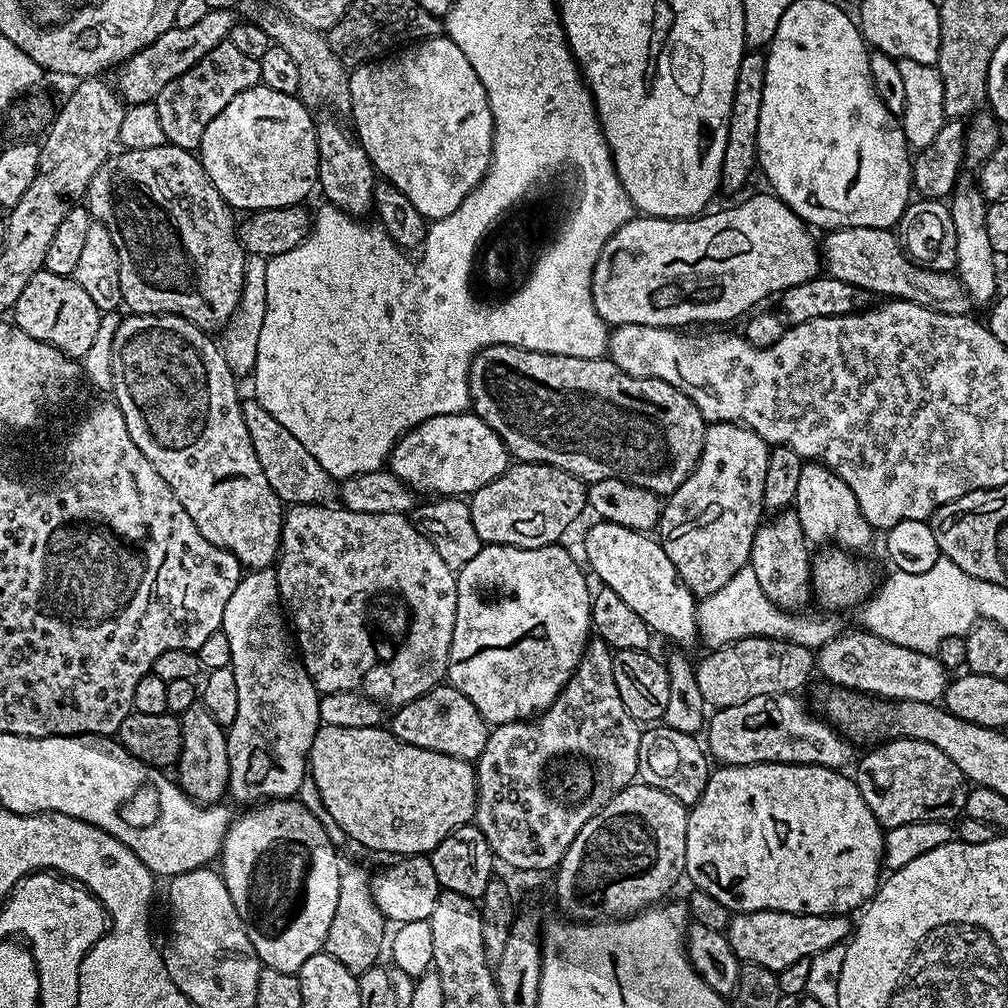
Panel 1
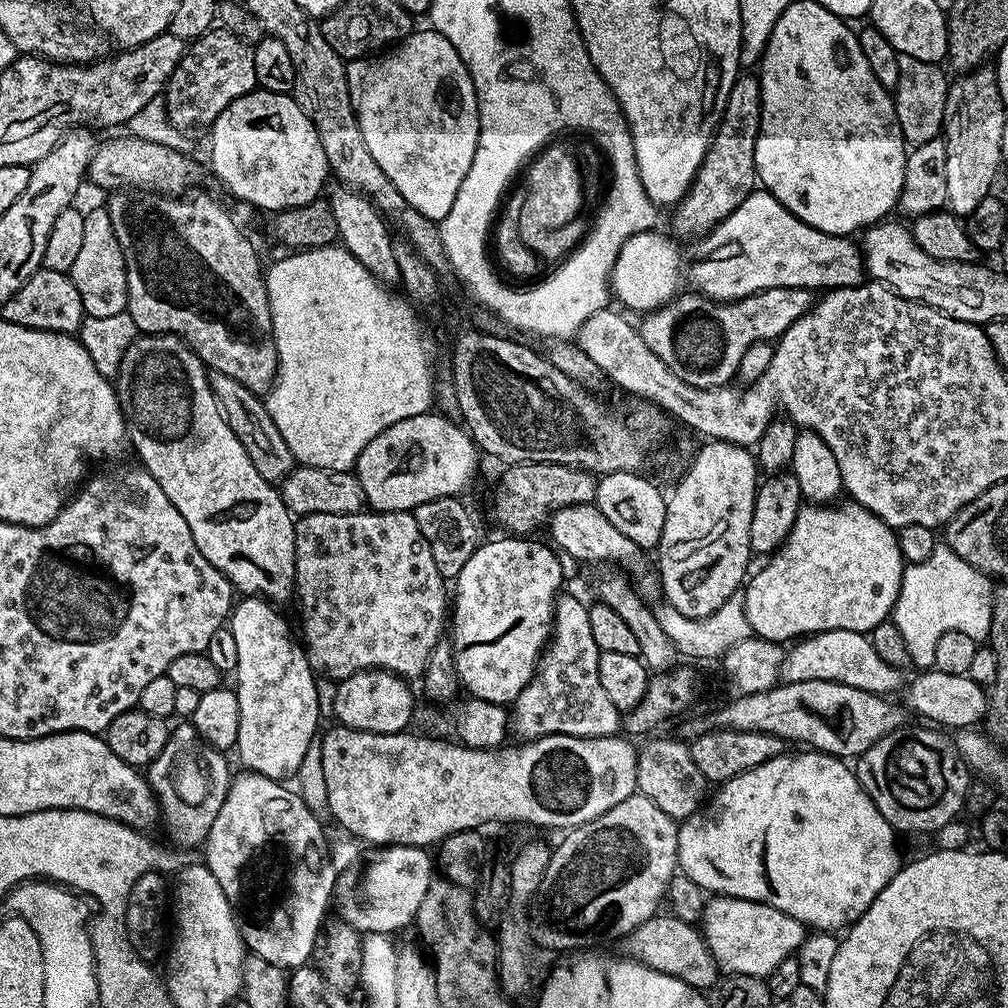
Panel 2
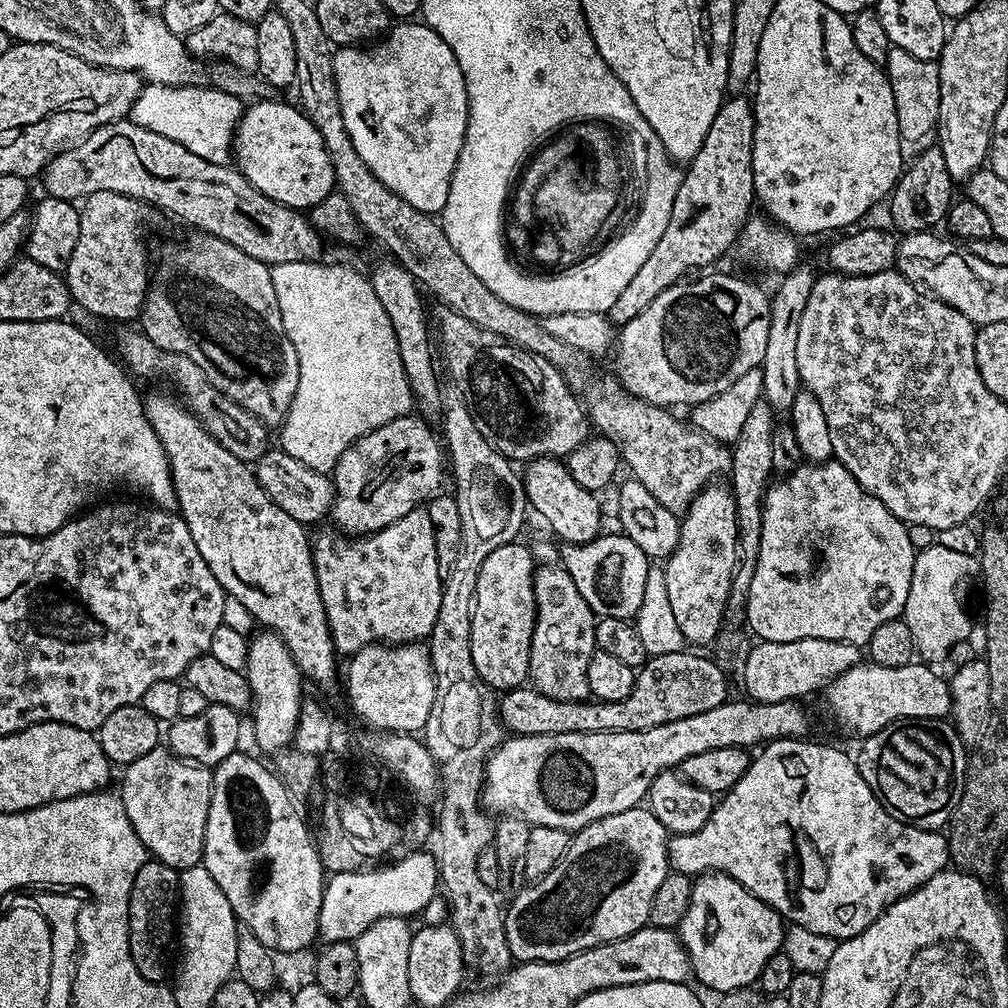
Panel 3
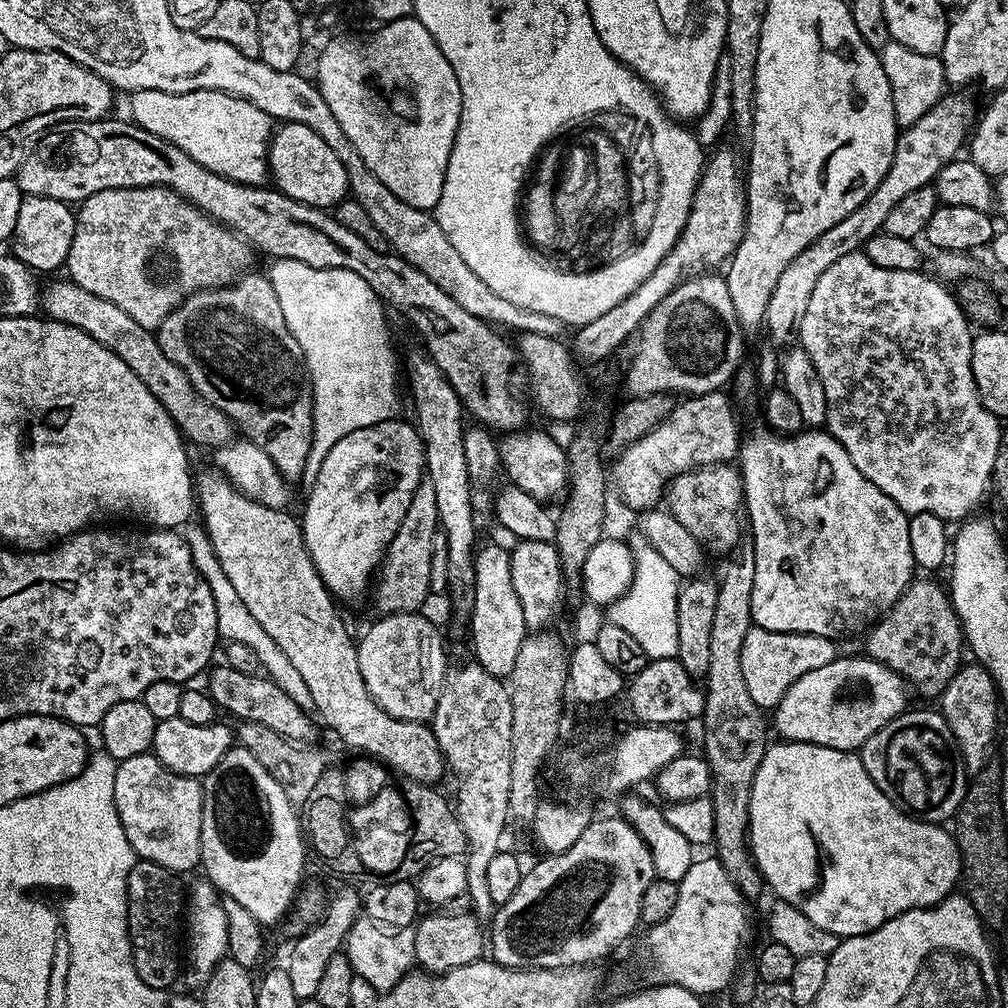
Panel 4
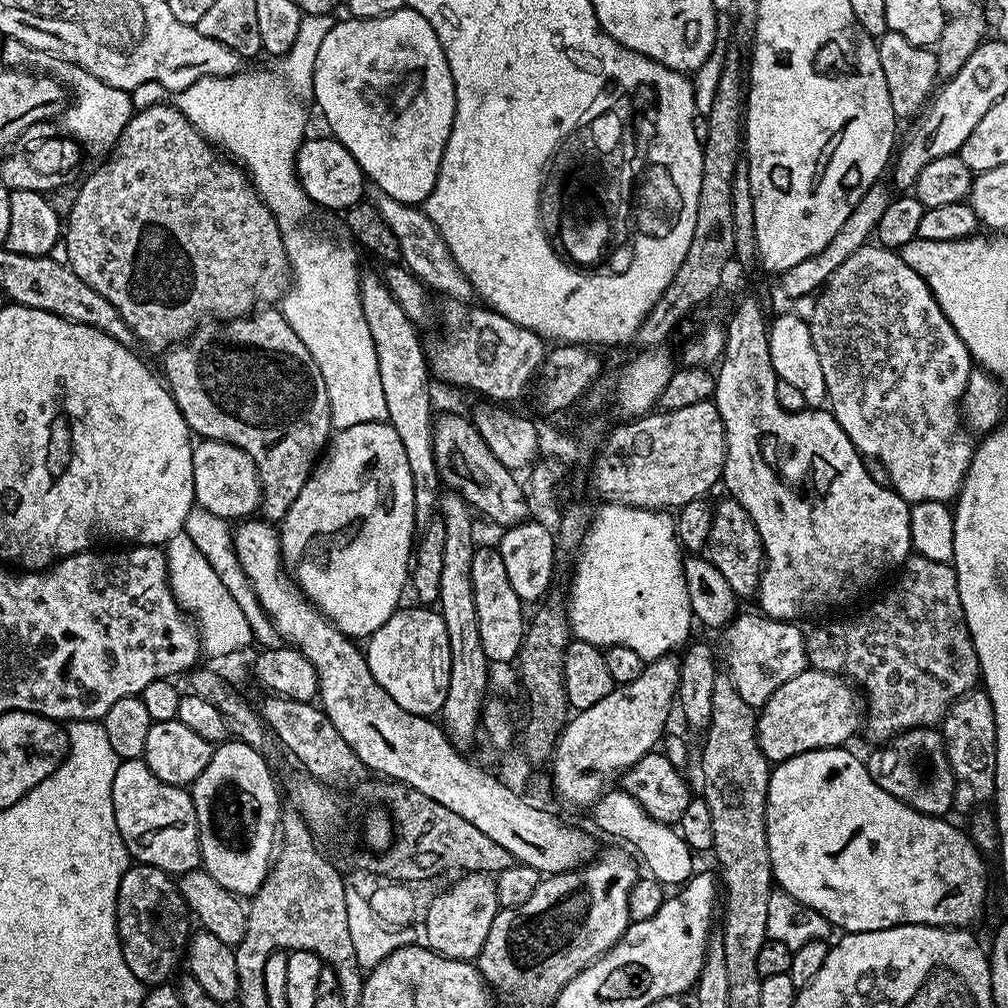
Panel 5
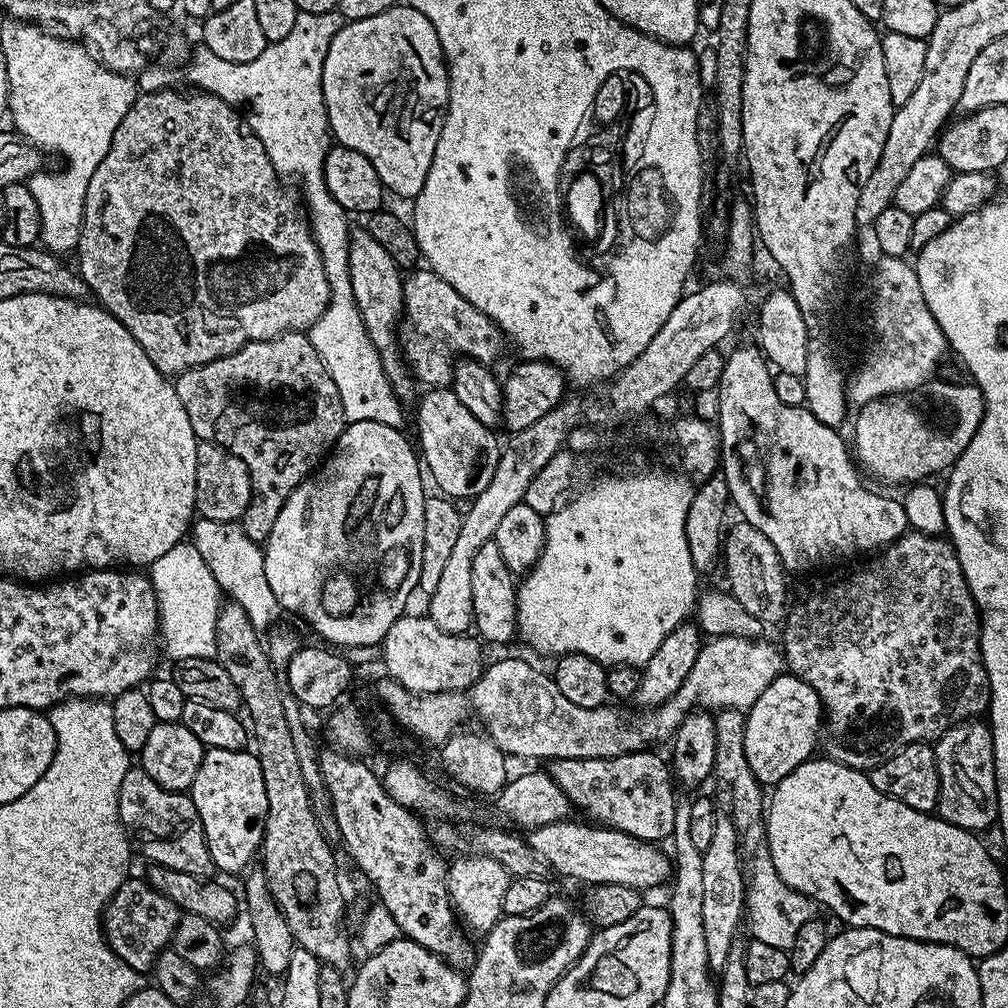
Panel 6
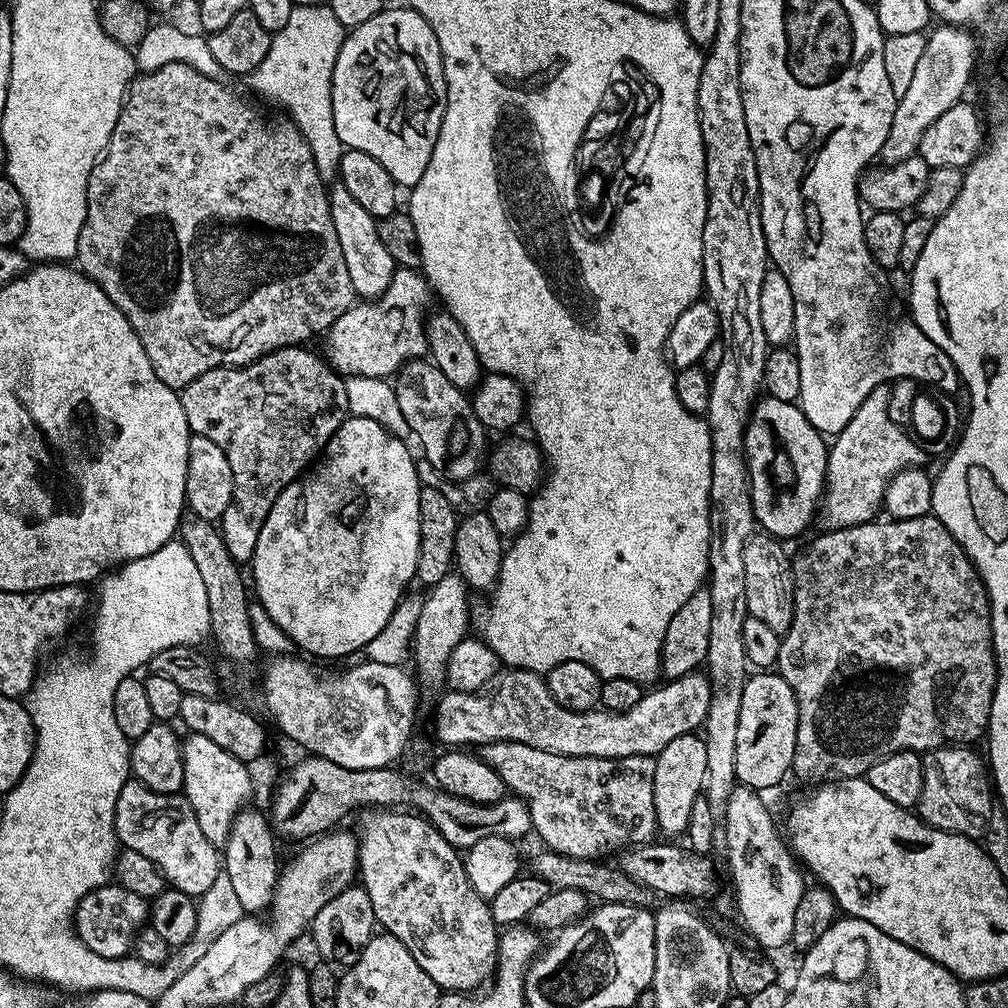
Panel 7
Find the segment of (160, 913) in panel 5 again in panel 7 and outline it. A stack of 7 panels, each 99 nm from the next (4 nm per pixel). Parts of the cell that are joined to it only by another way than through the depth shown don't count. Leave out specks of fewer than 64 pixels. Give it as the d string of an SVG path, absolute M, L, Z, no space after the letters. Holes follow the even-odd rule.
M109 882L95 888L90 894L86 894L86 898L82 898L82 902L76 907L74 917L74 931L78 939L86 946L90 946L90 950L94 954L98 954L100 959L109 962L119 961L119 956L124 956L133 951L136 935L140 933L140 929L145 927L150 920L150 904L149 901L143 900L138 894L134 894L134 890L126 890L121 884Z

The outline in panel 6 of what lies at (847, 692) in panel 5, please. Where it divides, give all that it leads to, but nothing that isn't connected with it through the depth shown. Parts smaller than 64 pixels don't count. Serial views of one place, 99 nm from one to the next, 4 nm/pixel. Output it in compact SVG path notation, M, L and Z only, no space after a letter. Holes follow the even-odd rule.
M781 674L758 694L758 702L747 709L746 762L754 770L754 778L761 786L775 786L786 774L813 759L822 736L824 707L818 694L806 682L791 674Z

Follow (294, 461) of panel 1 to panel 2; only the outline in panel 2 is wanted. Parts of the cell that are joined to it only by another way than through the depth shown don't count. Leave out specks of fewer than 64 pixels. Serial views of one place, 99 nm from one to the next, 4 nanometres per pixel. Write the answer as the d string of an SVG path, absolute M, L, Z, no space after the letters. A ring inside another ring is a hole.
M212 372L210 379L228 425L234 434L238 434L242 446L246 446L246 454L250 454L250 462L254 462L258 474L273 482L283 481L284 477L292 473L294 457L290 446L286 446L286 438L282 438L282 430L274 426L274 418L270 418L267 403L257 393L242 386L242 382L230 378L230 374Z

